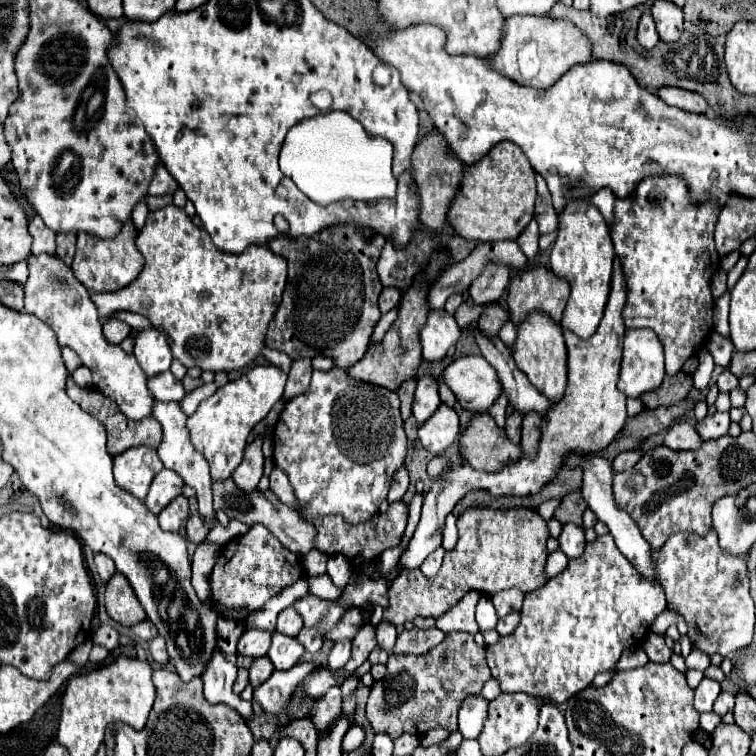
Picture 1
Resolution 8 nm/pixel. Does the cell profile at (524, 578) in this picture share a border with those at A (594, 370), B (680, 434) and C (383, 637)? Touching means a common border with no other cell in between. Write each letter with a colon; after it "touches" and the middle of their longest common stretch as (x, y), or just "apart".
A: touches (408, 570)
B: apart
C: touches (390, 621)

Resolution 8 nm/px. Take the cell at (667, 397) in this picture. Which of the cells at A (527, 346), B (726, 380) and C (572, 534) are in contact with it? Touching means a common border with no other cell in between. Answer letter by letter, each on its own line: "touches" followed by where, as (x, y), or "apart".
A: apart
B: apart
C: apart

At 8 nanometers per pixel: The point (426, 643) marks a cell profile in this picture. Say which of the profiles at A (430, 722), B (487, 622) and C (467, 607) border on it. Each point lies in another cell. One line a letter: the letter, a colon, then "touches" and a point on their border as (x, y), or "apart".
A: touches (420, 654)
B: apart
C: touches (440, 630)

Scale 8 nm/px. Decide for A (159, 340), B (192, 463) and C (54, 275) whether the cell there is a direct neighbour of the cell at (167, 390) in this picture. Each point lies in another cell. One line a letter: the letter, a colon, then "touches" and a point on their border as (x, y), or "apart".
A: touches (158, 374)
B: touches (168, 401)
C: touches (150, 390)

